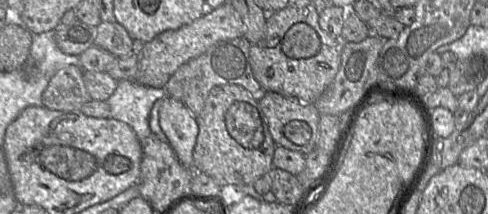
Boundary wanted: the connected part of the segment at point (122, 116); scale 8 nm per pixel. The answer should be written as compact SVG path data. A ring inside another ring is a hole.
M120 80L106 102L111 118L128 124L142 143L152 133L149 119L154 103L166 96L164 88L143 86L133 80Z

